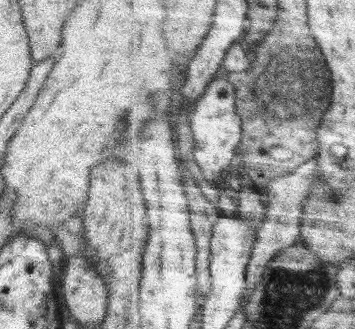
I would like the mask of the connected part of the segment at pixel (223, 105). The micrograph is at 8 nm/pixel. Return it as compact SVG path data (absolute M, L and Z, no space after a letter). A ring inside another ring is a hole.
M226 74L218 76L208 86L207 92L196 102L190 120L196 142L194 160L211 184L221 186L222 175L232 171L236 150L245 139L244 120L238 111L238 88Z

